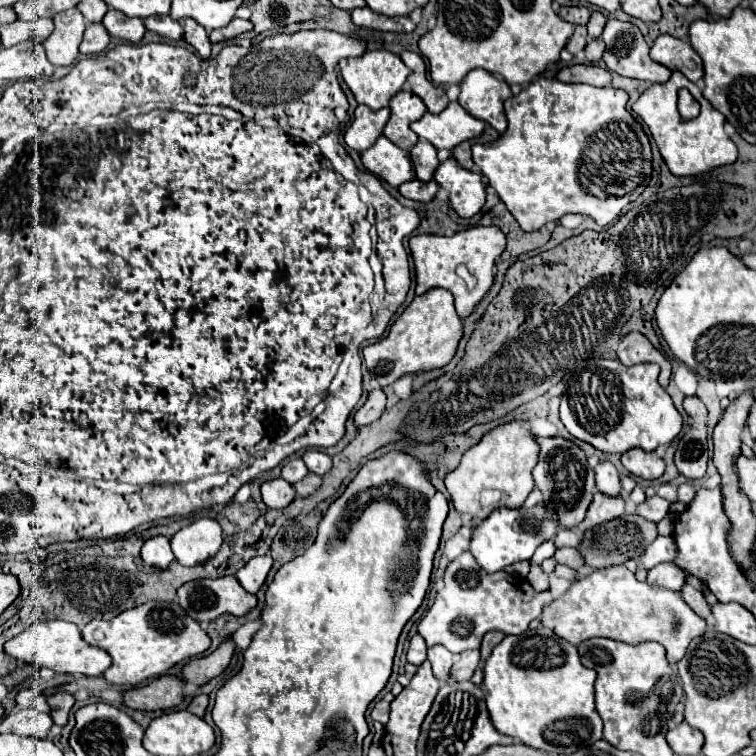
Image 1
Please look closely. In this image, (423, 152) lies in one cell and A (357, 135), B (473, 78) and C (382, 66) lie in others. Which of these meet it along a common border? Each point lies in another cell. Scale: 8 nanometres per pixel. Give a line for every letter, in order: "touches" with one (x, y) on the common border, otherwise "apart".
A: apart
B: apart
C: apart

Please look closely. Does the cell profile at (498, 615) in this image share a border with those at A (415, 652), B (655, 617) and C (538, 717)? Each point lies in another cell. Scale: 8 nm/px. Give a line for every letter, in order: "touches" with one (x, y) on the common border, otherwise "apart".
A: touches (423, 639)
B: touches (543, 607)
C: touches (516, 634)

